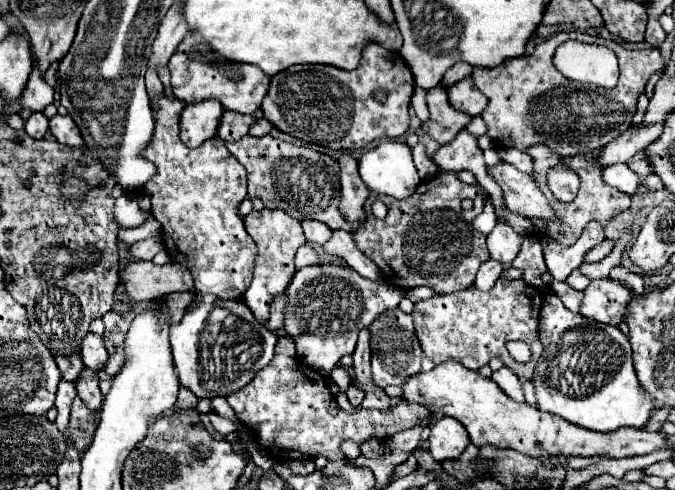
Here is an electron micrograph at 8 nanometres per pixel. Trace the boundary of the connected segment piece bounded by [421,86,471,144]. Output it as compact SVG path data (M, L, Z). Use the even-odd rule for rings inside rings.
M435 86L427 92L427 106L429 106L429 120L423 122L423 130L439 144L447 144L463 130L471 116L457 112L447 102L447 92L443 86Z

